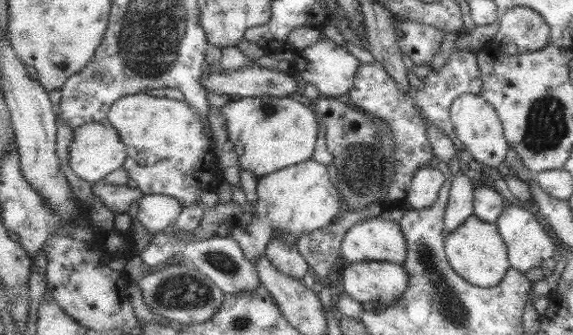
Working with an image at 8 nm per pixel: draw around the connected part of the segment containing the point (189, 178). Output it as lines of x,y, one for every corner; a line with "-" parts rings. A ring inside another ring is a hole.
136,93
123,96
111,108
108,118
123,136
128,145
129,158
125,169
131,174
131,178
137,181
138,187
146,195
165,194
174,196
184,206
192,206
202,203
200,193
206,190
216,190
224,180
224,172
218,163
216,144
210,128
202,120
200,112
184,100
176,100
167,97
151,96
146,93

